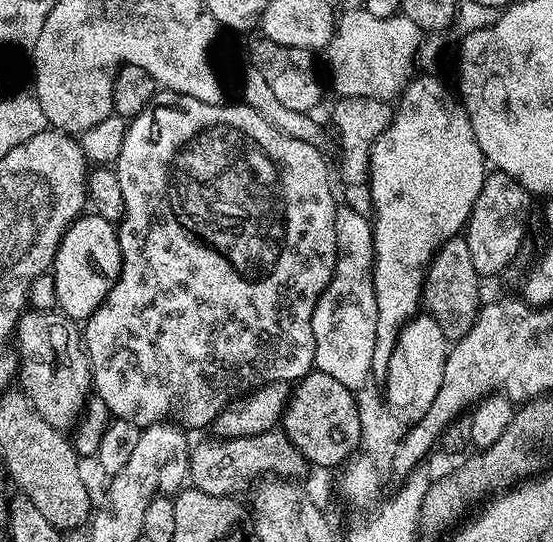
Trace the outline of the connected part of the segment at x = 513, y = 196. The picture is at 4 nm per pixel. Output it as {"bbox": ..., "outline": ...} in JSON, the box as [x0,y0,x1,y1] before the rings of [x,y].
{"bbox":[465,172,533,276],"outline":[[[498,172],[488,173],[465,227],[473,268],[477,268],[480,276],[501,273],[518,256],[519,249],[523,246],[523,237],[527,234],[531,202],[533,195],[524,186],[517,184],[513,176]]]}

